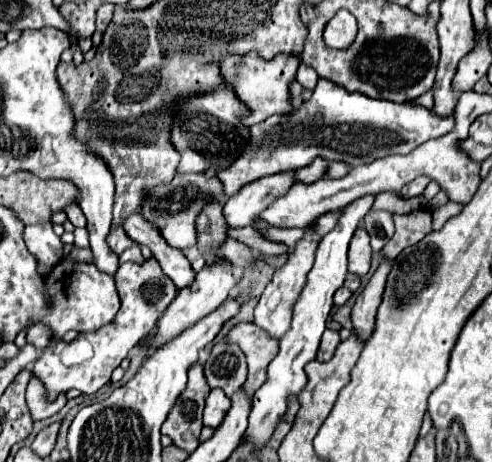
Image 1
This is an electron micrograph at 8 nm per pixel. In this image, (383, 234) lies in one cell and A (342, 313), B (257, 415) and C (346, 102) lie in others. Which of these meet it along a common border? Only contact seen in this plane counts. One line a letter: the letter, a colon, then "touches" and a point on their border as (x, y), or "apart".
A: apart
B: touches (364, 218)
C: apart

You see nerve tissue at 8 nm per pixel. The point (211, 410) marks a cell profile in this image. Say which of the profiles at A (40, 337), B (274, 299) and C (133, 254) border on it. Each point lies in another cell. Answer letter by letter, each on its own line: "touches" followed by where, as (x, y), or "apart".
A: apart
B: apart
C: apart

